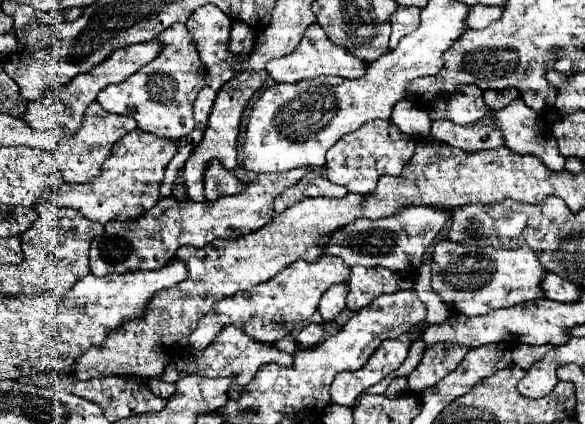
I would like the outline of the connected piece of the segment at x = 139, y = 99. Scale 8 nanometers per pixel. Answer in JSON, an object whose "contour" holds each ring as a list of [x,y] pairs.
{"contour":[[[183,23],[171,25],[167,31],[157,35],[167,43],[167,51],[153,59],[147,67],[141,67],[131,79],[105,87],[97,101],[105,111],[133,117],[139,123],[139,129],[149,131],[157,137],[167,139],[181,139],[193,129],[193,101],[197,99],[199,91],[203,89],[205,67],[199,59],[195,41]]]}

